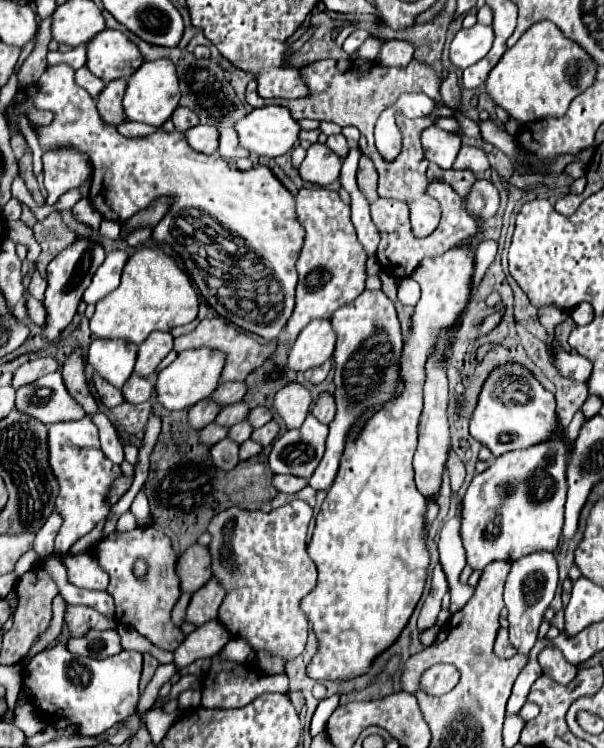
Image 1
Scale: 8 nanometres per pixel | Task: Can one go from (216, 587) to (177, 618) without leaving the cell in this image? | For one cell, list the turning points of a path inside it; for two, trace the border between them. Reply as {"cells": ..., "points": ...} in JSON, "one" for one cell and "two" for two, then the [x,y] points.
{"cells":"two","points":[[185,621],[186,612],[190,600],[192,599],[192,595]]}

